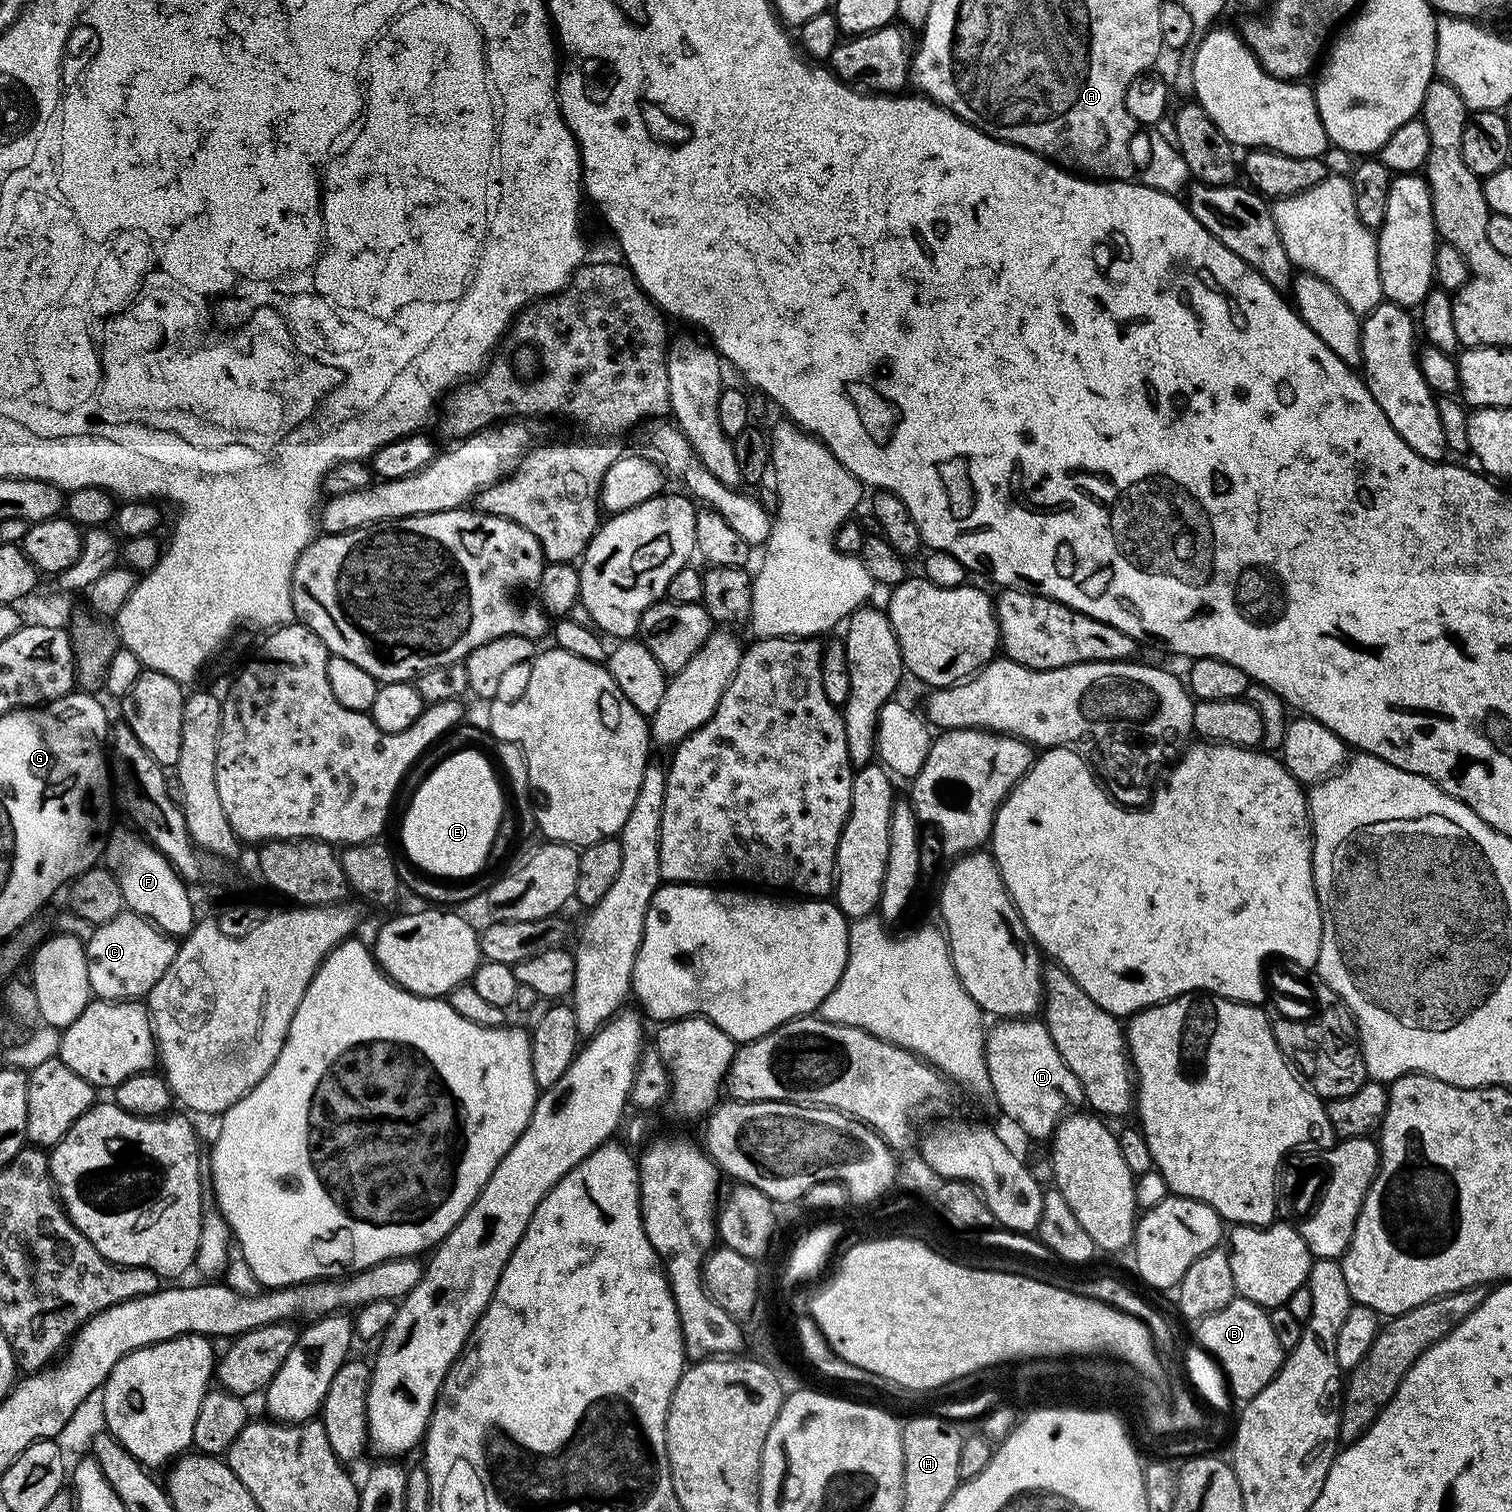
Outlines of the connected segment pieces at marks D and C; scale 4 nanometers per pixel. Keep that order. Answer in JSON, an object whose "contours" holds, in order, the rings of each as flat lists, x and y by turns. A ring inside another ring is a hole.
{"contours":[[[1004,1018,987,1029,984,1057,990,1074,994,1104,1022,1131,1036,1140,1047,1141,1073,1106,1084,1104,1082,1086,1062,1062,1054,1038,1036,1018]],[[130,911,118,913,113,920,95,925,92,937,84,945,86,969,89,974,89,990,97,1000,139,1001,174,962,178,947,173,937,167,936,150,921]]]}

